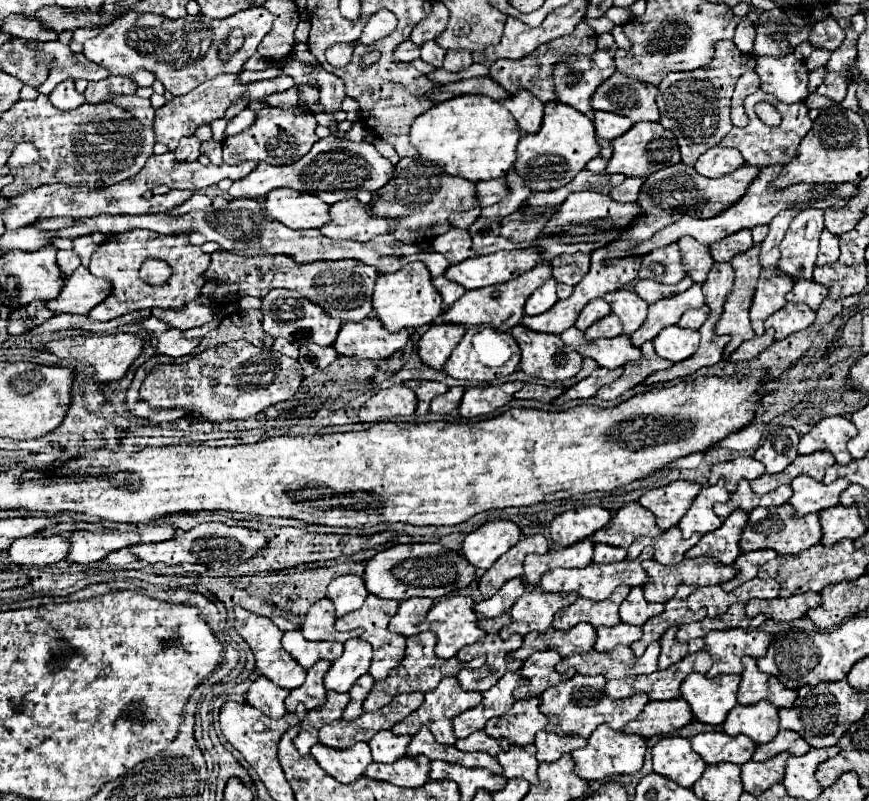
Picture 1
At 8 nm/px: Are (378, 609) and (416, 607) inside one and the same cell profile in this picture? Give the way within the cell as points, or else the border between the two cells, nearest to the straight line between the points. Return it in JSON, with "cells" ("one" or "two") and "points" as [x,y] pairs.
{"cells":"two","points":[[400,603],[397,613],[389,622],[388,629],[395,634],[402,634],[407,637]]}

